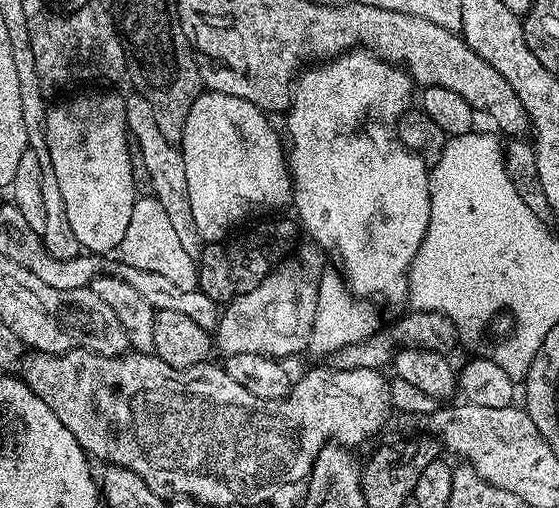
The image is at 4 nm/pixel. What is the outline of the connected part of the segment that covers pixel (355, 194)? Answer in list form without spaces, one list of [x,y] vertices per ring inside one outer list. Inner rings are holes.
[[[358,47],[350,52],[342,53],[338,57],[332,57],[331,60],[316,64],[314,67],[304,68],[294,82],[290,108],[285,113],[285,118],[287,118],[285,156],[287,168],[291,171],[293,182],[293,206],[295,205],[296,213],[294,216],[301,226],[302,232],[304,229],[316,241],[317,244],[315,245],[320,250],[326,251],[325,249],[328,249],[329,252],[335,253],[336,259],[339,260],[340,267],[338,266],[338,268],[345,274],[345,280],[352,294],[360,299],[370,298],[370,293],[384,293],[385,296],[401,302],[406,298],[407,270],[411,268],[413,259],[425,239],[425,231],[429,223],[429,207],[431,206],[429,183],[431,178],[428,162],[414,149],[404,147],[399,142],[396,130],[392,128],[398,122],[400,116],[412,108],[411,89],[413,89],[412,77],[405,68],[383,60],[383,58],[366,48]]]

